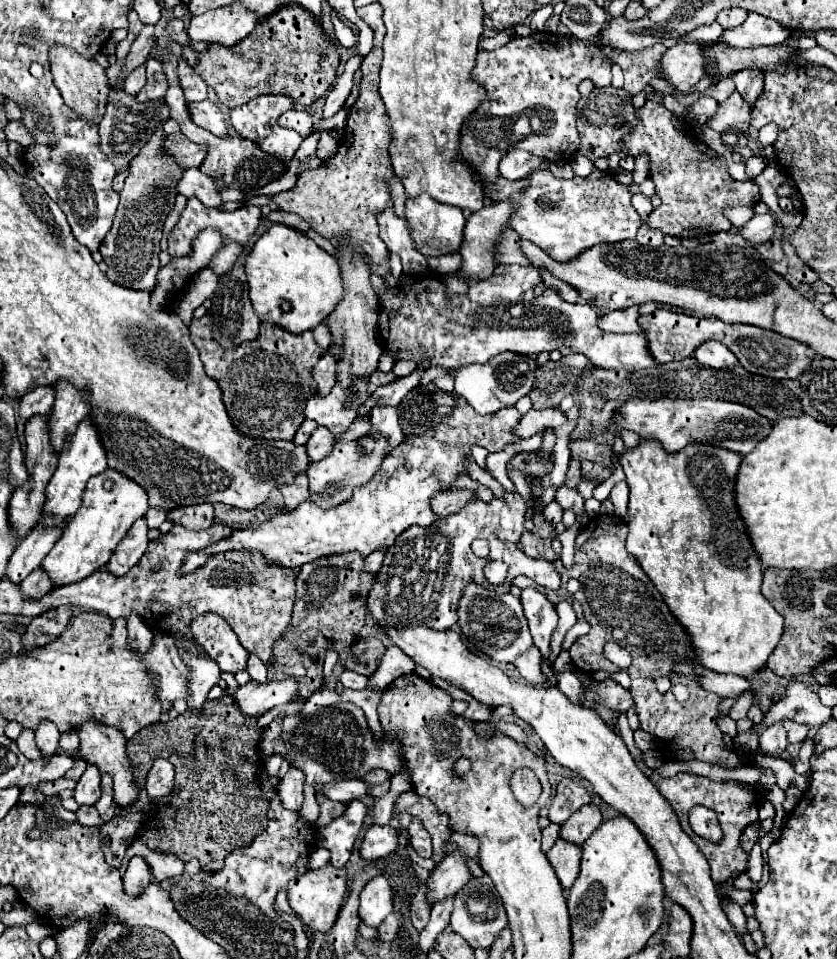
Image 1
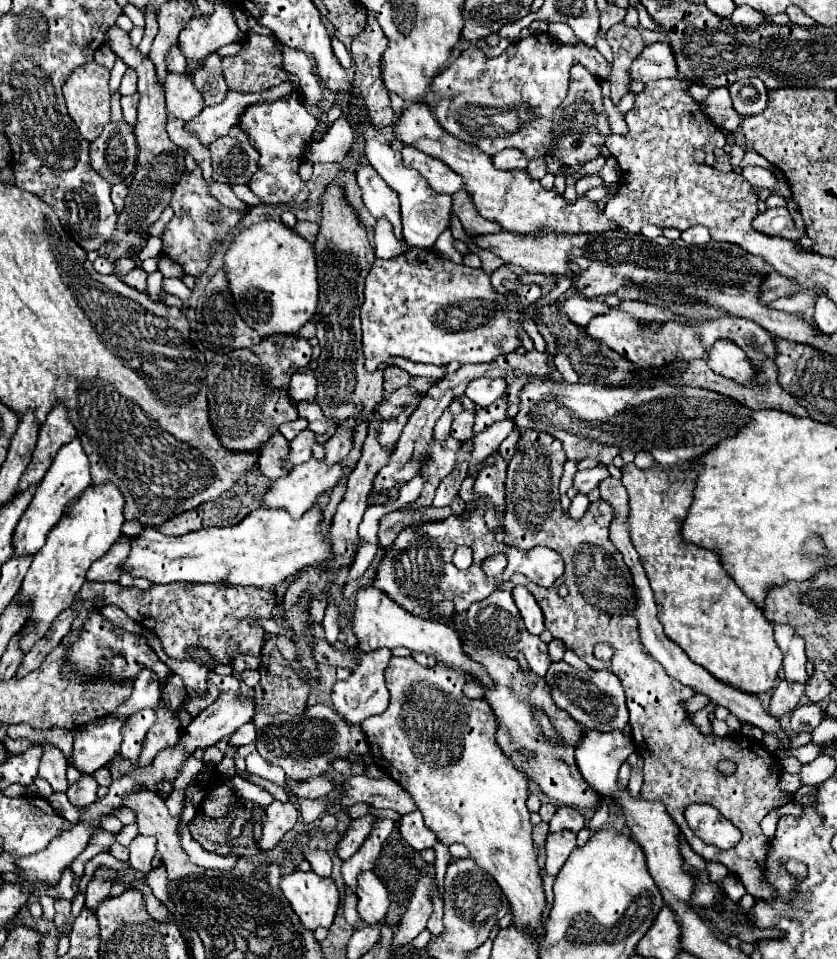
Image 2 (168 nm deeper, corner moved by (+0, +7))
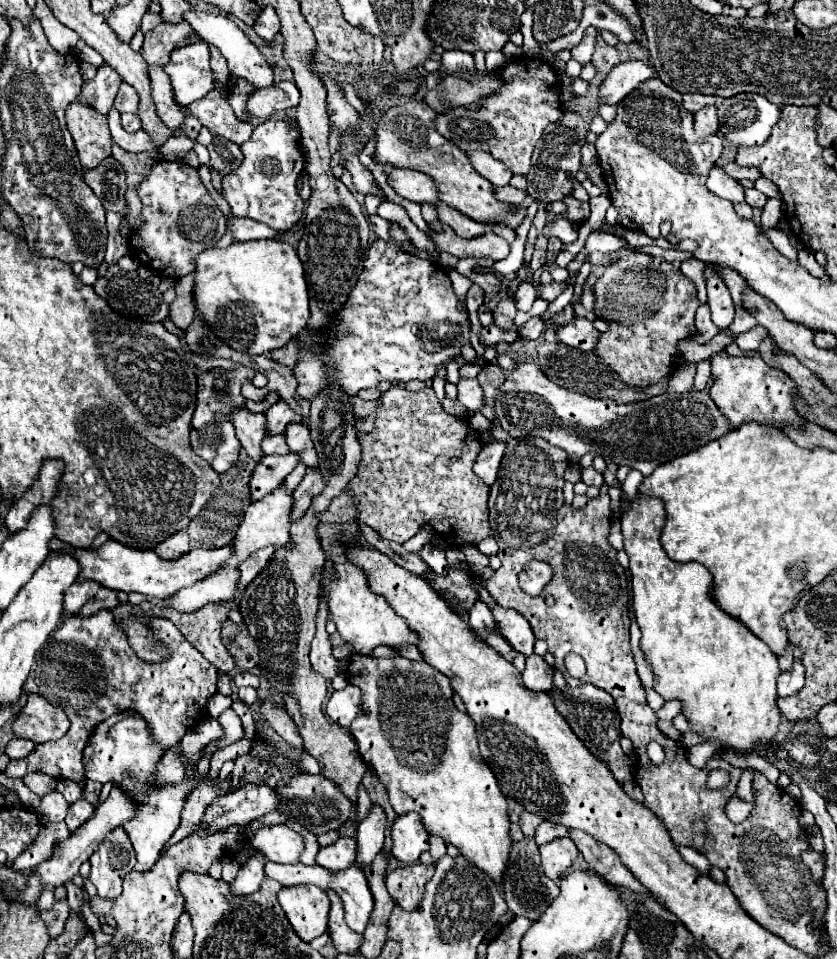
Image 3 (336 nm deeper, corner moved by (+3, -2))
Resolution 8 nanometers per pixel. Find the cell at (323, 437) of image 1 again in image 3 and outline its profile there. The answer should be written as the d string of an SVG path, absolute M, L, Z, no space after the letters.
M284 454L284 456L262 456L260 462L256 462L250 482L250 496L252 502L262 500L266 494L270 494L274 488L282 484L282 480L296 468L298 464L296 454Z

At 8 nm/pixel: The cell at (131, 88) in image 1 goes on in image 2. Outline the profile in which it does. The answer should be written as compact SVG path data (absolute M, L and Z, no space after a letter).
M129 67L129 69L125 71L125 75L123 75L119 93L121 93L121 95L133 95L135 91L137 91L137 75L135 75L135 71L131 71L131 67Z

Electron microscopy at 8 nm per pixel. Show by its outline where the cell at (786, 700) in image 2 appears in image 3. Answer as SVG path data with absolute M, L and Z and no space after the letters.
M794 658L794 666L778 676L778 694L784 696L794 696L800 692L804 686L804 666L800 658Z

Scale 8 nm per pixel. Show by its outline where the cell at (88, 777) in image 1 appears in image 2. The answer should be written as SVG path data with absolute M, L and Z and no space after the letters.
M83 775L77 783L69 785L67 797L77 807L89 807L97 799L97 783L91 775Z

